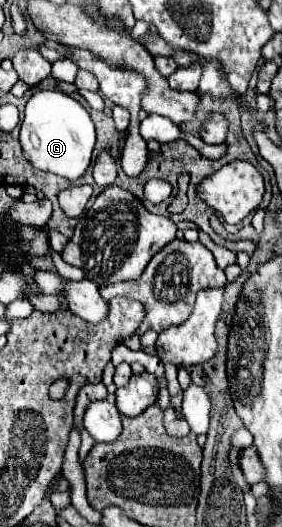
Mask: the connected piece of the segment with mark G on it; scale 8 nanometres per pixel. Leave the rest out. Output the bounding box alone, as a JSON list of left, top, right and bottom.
[20,90,96,182]

